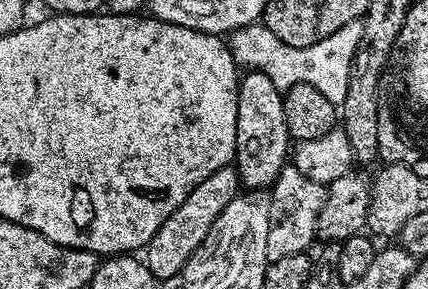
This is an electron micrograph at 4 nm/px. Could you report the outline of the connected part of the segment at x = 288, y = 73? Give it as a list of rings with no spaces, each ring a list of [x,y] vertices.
[[[362,19],[348,21],[344,29],[324,37],[324,41],[316,41],[316,45],[297,47],[288,45],[272,33],[265,23],[249,23],[229,32],[228,46],[235,63],[246,71],[259,71],[264,77],[272,80],[276,89],[285,93],[292,85],[312,85],[312,89],[320,89],[328,101],[341,105],[344,96],[348,94],[348,77],[352,73],[352,57],[356,53],[356,45],[360,45]]]

